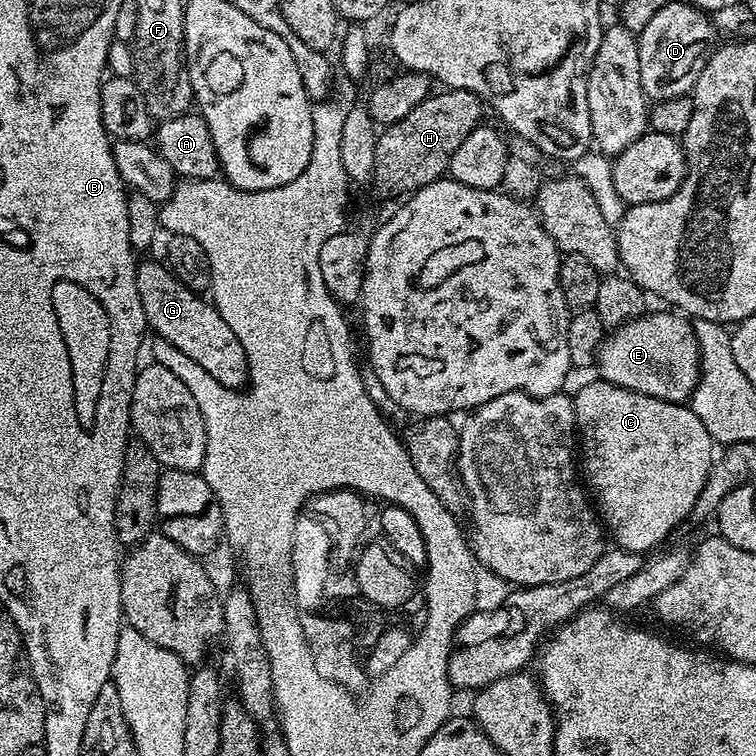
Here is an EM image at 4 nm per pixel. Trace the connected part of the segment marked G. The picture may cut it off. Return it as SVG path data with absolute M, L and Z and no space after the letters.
M148 260L145 264L144 261L137 263L136 281L146 322L153 333L156 331L155 335L159 339L180 348L183 354L198 362L206 374L218 378L222 386L240 390L247 385L246 351L216 309L215 303L209 302L203 295L191 292L164 262L155 264Z

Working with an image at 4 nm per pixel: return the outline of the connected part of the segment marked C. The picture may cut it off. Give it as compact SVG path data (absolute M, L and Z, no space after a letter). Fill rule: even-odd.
M593 378L589 384L582 385L577 392L574 392L572 405L574 406L574 414L576 415L578 456L582 461L582 480L586 485L587 491L590 493L591 499L594 501L595 511L602 517L603 527L609 533L612 531L612 536L616 539L613 540L615 547L625 548L631 552L641 554L649 553L647 551L650 548L654 548L662 543L684 519L687 521L691 517L694 502L698 502L698 494L702 494L704 483L707 482L714 468L714 456L712 460L714 441L710 438L710 434L706 434L706 426L702 426L702 418L698 418L698 414L694 414L694 410L687 403L675 404L674 402L666 402L662 398L638 394L634 390L626 390L622 386L611 384L599 378Z

